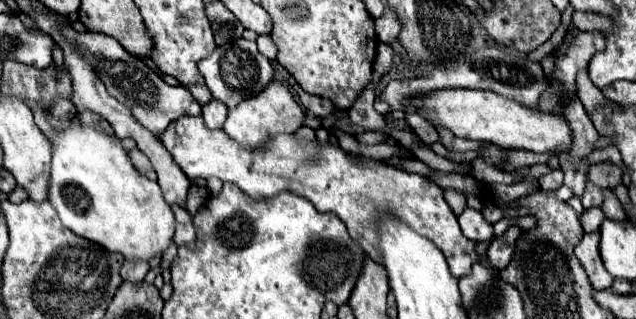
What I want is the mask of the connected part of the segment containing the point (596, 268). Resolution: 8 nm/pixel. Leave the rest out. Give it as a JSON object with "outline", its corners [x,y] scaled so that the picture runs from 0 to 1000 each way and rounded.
{"outline":[[[923,730],[904,774],[904,799],[914,818],[932,906],[954,906],[964,893],[967,868],[954,856],[942,799],[942,730]]]}

